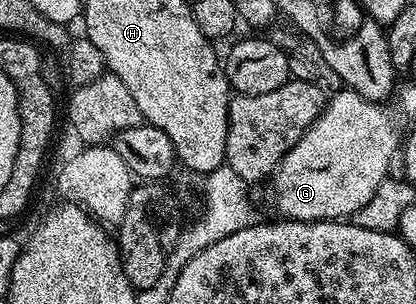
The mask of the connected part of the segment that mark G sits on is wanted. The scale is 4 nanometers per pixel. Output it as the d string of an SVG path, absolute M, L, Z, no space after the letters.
M341 90L327 99L322 113L300 142L274 171L274 208L279 217L288 220L341 220L357 217L358 211L373 198L378 188L391 175L390 163L395 163L400 152L400 132L394 129L388 113L381 103L366 100L359 92Z

